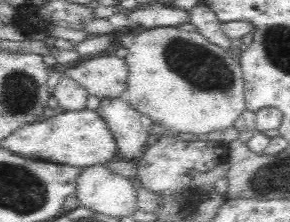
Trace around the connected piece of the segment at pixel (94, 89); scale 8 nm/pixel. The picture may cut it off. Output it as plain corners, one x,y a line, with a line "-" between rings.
98,55
82,60
65,70
65,76
83,86
89,96
96,96
102,101
124,97
127,89
127,74
125,59
117,55

